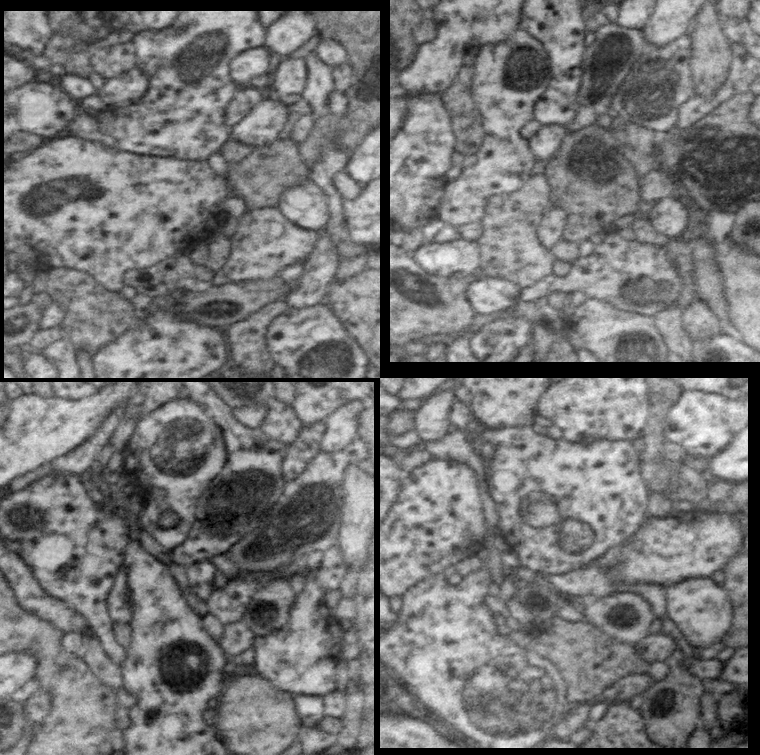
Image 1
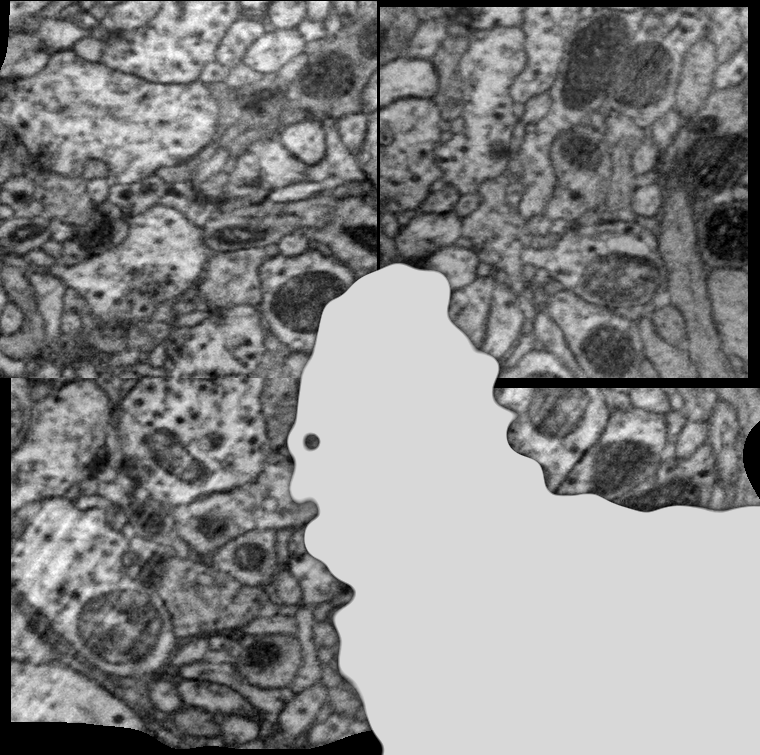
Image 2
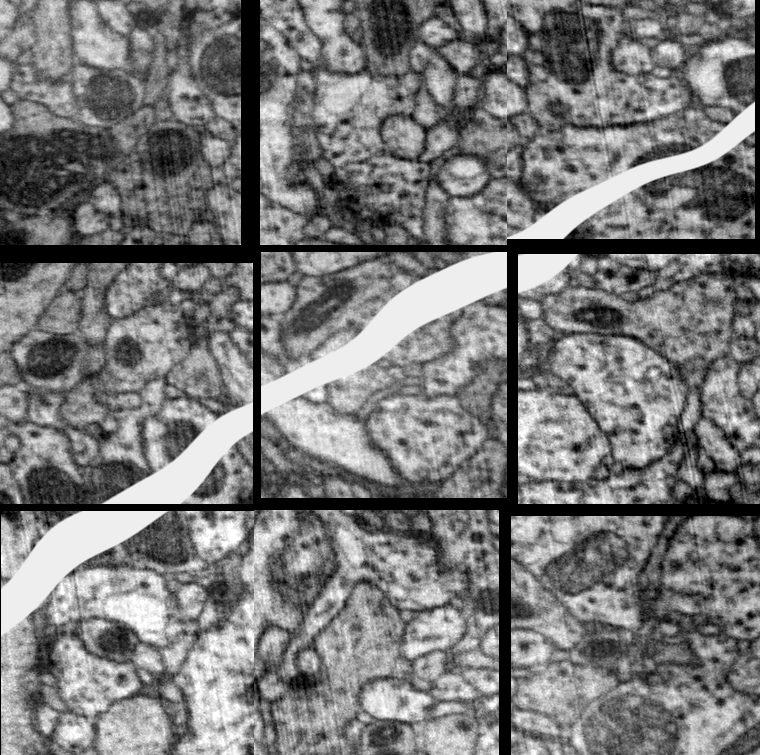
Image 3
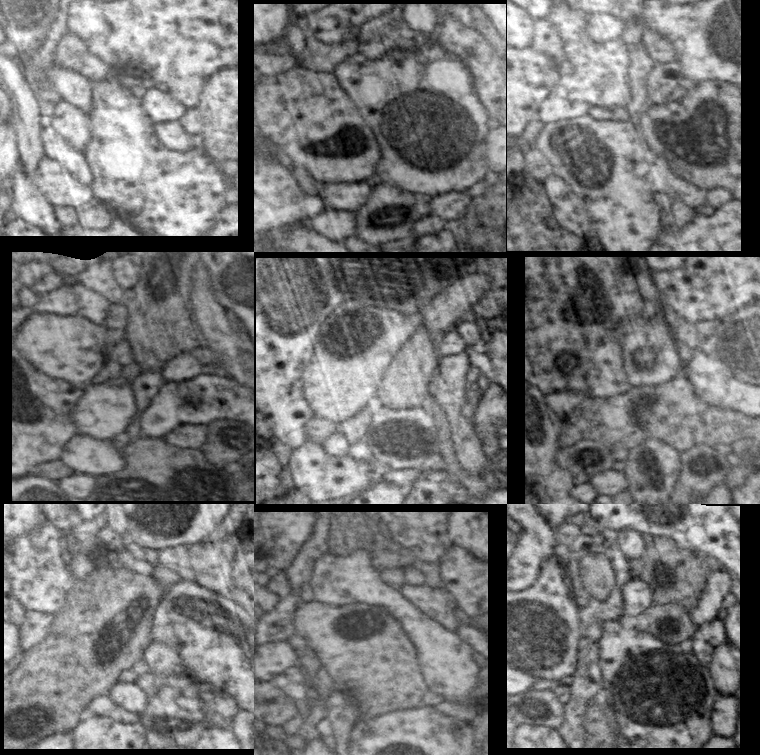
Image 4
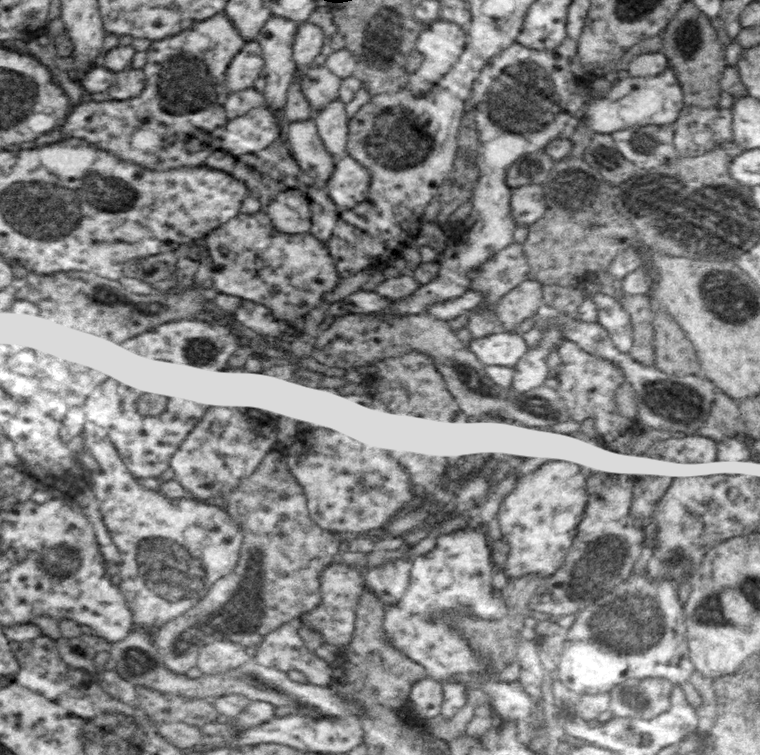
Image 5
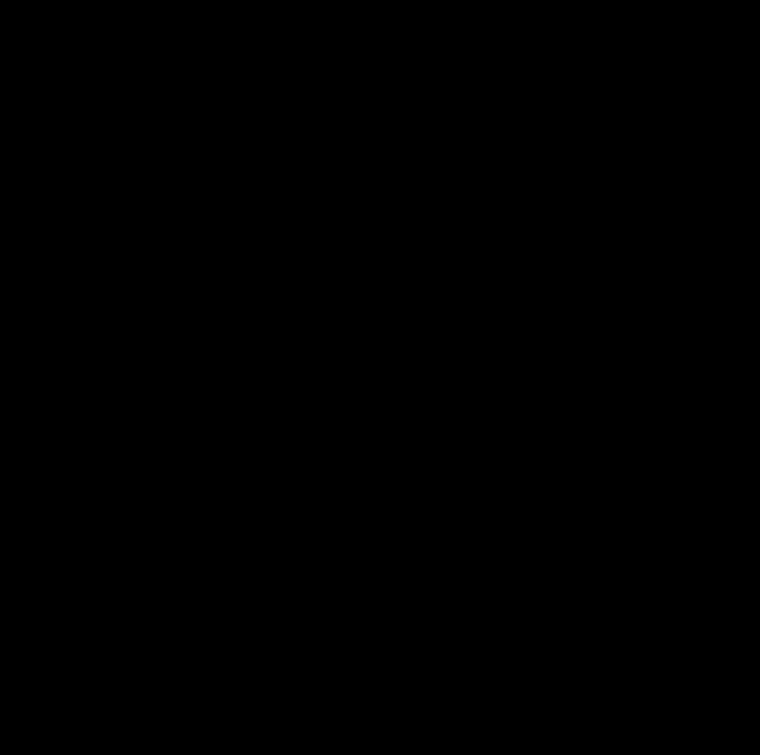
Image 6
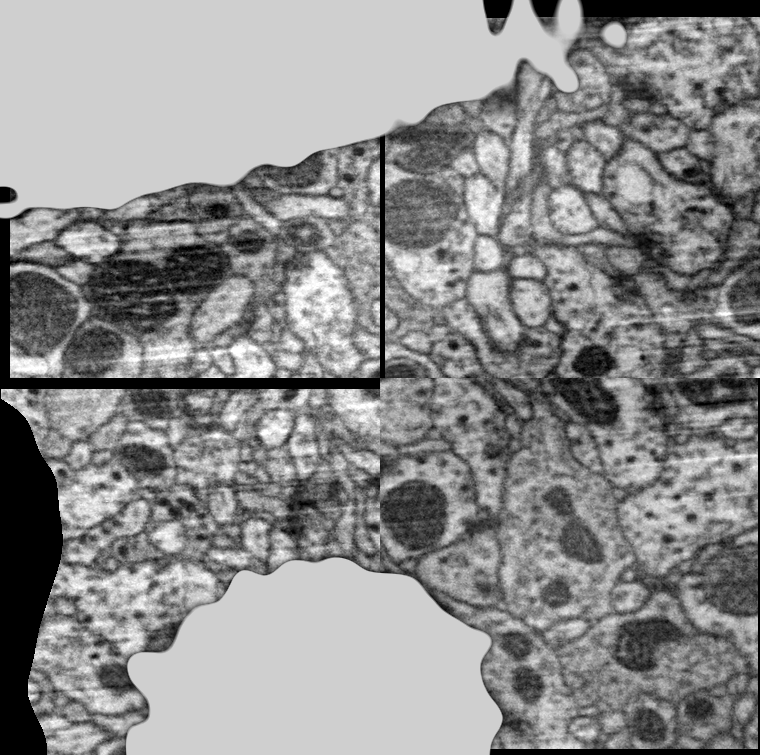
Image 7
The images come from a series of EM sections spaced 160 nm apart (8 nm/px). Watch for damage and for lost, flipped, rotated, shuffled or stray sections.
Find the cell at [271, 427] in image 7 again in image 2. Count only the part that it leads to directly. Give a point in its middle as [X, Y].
[450, 268]

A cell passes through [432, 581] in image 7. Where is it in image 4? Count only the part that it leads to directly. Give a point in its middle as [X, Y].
[211, 565]

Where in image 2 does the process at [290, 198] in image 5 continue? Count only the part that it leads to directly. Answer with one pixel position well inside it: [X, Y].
[307, 141]

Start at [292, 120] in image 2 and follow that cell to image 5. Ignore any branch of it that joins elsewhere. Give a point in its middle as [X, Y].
[379, 28]

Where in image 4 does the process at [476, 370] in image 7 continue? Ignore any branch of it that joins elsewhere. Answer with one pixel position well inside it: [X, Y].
[439, 603]

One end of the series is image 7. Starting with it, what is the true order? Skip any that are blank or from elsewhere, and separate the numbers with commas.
7, 4, 5, 3, 1, 2

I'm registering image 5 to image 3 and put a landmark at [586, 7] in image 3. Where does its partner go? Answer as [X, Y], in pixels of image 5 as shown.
[180, 34]

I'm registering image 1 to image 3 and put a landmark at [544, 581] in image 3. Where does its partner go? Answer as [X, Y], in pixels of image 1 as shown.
[596, 546]

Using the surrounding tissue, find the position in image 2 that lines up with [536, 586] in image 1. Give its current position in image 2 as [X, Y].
[153, 523]

